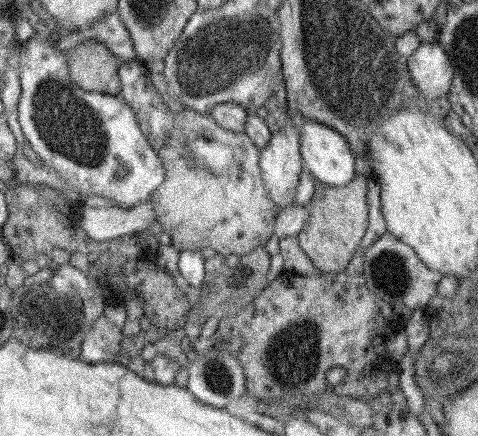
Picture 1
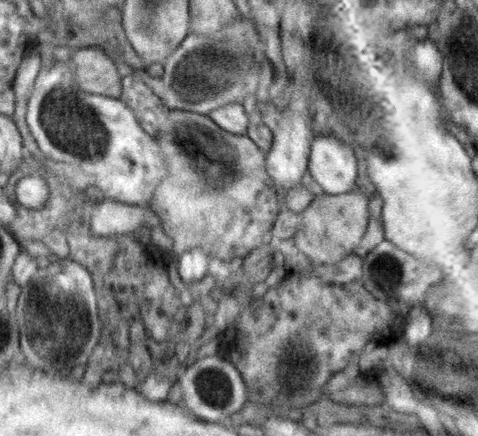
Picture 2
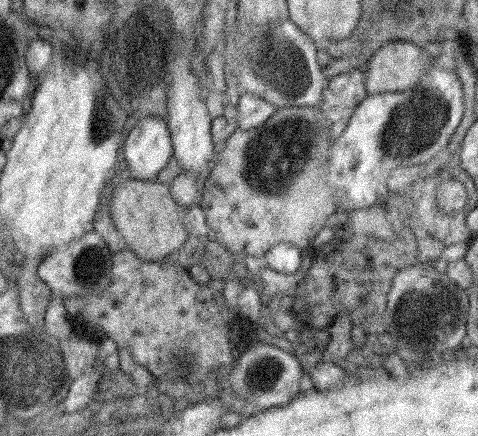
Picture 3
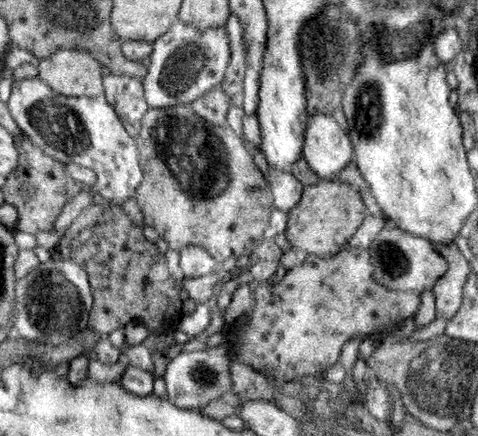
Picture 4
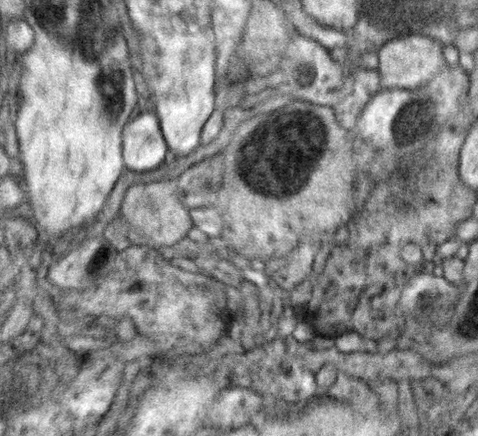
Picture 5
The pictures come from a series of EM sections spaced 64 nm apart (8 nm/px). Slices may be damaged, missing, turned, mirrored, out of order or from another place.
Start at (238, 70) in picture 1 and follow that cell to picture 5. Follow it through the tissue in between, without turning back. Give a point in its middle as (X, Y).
(302, 70)

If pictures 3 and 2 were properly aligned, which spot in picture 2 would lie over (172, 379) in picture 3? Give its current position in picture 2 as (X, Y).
(305, 389)

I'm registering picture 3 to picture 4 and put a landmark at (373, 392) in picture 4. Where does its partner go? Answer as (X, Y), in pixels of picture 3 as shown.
(98, 387)

